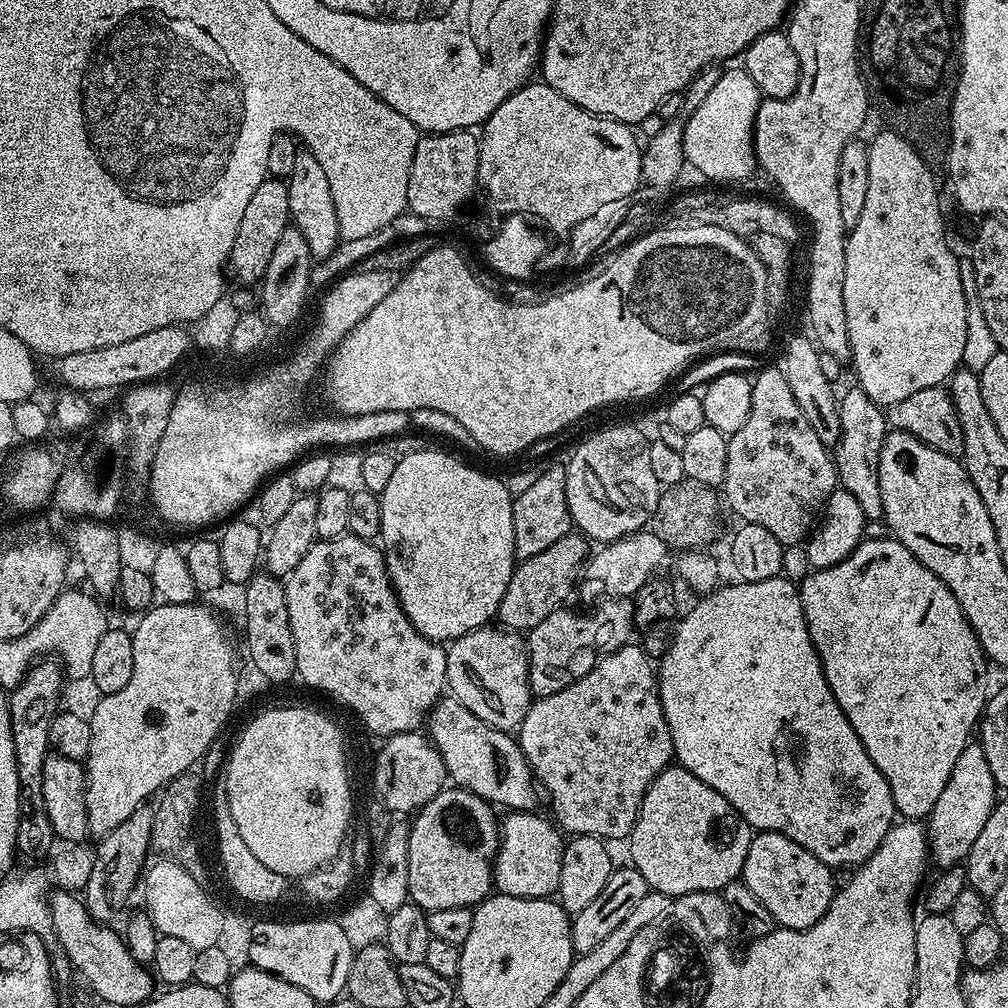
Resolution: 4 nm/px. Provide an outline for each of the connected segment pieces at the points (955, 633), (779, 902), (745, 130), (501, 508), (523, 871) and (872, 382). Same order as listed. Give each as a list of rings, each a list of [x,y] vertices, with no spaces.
[[[865,539],[844,561],[826,569],[810,571],[798,587],[810,638],[820,656],[821,664],[824,665],[826,682],[838,706],[842,706],[850,726],[854,726],[854,734],[858,734],[866,754],[870,754],[874,766],[878,766],[878,770],[886,778],[890,786],[890,794],[896,803],[897,813],[905,820],[920,822],[934,810],[934,802],[938,802],[942,790],[946,790],[946,782],[950,782],[950,770],[954,770],[954,762],[958,762],[958,754],[962,754],[962,750],[973,739],[974,729],[984,715],[984,706],[990,695],[990,687],[988,688],[988,680],[984,677],[985,654],[980,649],[976,631],[964,617],[958,598],[954,598],[954,594],[946,586],[946,582],[942,582],[942,578],[938,578],[926,566],[922,566],[922,562],[918,562],[918,558],[914,558],[914,554],[910,554],[910,550],[906,550],[906,546],[902,546],[899,540],[887,539]]]
[[[757,831],[753,835],[742,879],[754,890],[754,898],[770,910],[779,927],[793,928],[796,932],[814,926],[826,914],[834,895],[833,869],[814,858],[810,850],[798,846],[798,842],[777,832]]]
[[[736,66],[727,72],[721,71],[714,90],[702,101],[702,106],[694,110],[684,123],[684,159],[692,164],[708,180],[744,180],[753,171],[757,171],[756,149],[752,146],[752,137],[756,131],[756,115],[760,109],[762,97],[760,88],[754,86],[754,78],[744,72],[743,67]]]
[[[408,452],[397,459],[394,466],[394,474],[384,492],[379,493],[382,506],[382,530],[378,537],[382,545],[384,561],[388,567],[388,577],[392,579],[392,589],[396,592],[398,602],[410,618],[410,622],[427,640],[437,642],[451,642],[459,636],[465,635],[476,628],[485,627],[497,615],[503,595],[506,592],[507,583],[510,582],[513,569],[518,561],[514,550],[514,514],[512,513],[513,497],[508,492],[508,487],[498,475],[491,476],[488,472],[479,472],[444,452]]]
[[[539,811],[507,813],[500,826],[500,847],[496,850],[496,863],[492,866],[494,888],[501,896],[514,898],[534,898],[543,900],[556,896],[558,874],[562,874],[562,854],[566,843],[561,829],[547,815],[539,816]]]
[[[883,130],[868,144],[870,158],[870,183],[866,189],[866,206],[862,210],[862,218],[847,233],[844,241],[846,250],[846,282],[842,282],[842,302],[846,306],[846,328],[850,330],[850,346],[852,354],[850,365],[856,371],[855,383],[874,403],[891,406],[902,402],[902,398],[910,398],[910,394],[918,394],[918,390],[939,388],[957,371],[962,364],[962,349],[966,347],[966,294],[962,290],[960,277],[960,260],[952,253],[948,245],[948,232],[944,229],[944,216],[940,213],[940,196],[936,193],[937,177],[927,168],[924,157],[906,138],[894,131]]]

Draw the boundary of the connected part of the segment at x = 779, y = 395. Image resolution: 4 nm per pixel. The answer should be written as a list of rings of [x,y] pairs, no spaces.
[[[779,367],[762,368],[751,377],[750,418],[746,418],[742,430],[728,437],[722,496],[743,523],[763,526],[785,546],[799,545],[808,540],[828,496],[838,488],[836,465],[829,445],[823,444],[818,434],[814,434],[814,426],[806,422],[806,414],[802,414],[802,406],[798,406]]]

